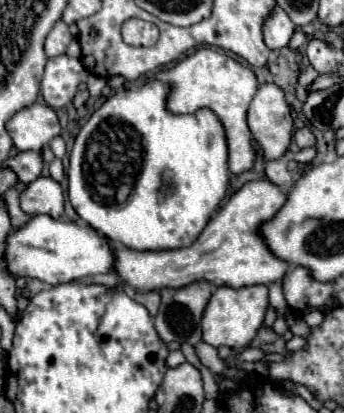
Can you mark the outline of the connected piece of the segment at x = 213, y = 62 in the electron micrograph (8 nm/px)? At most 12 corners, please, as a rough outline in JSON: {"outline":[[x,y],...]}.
{"outline":[[211,47],[151,81],[173,115],[211,109],[227,135],[229,171],[253,165],[247,107],[255,73]]}

